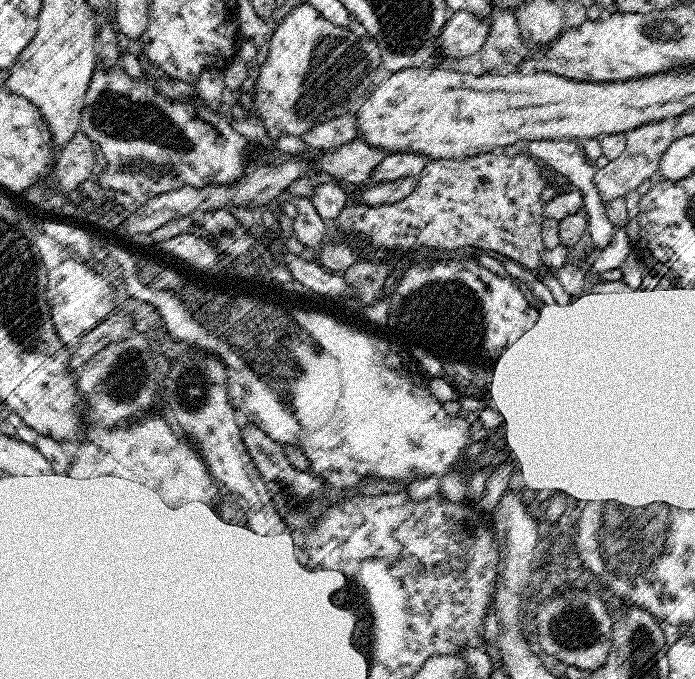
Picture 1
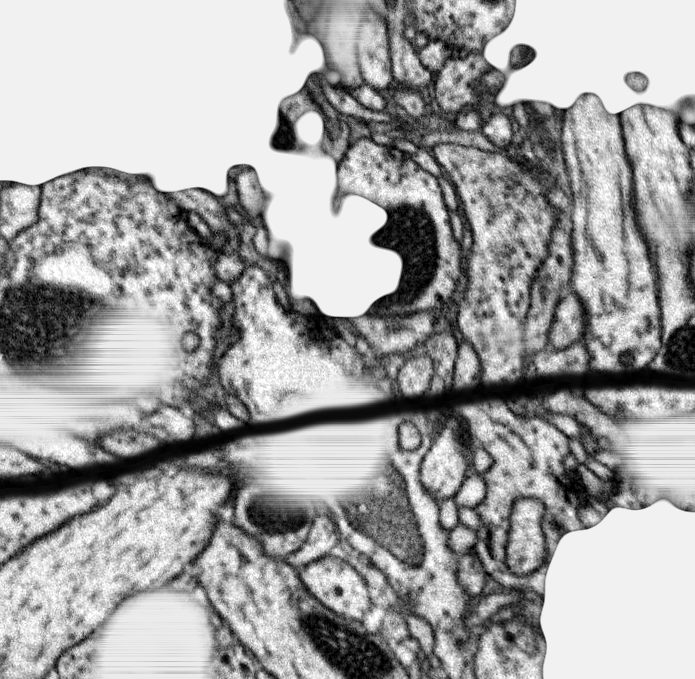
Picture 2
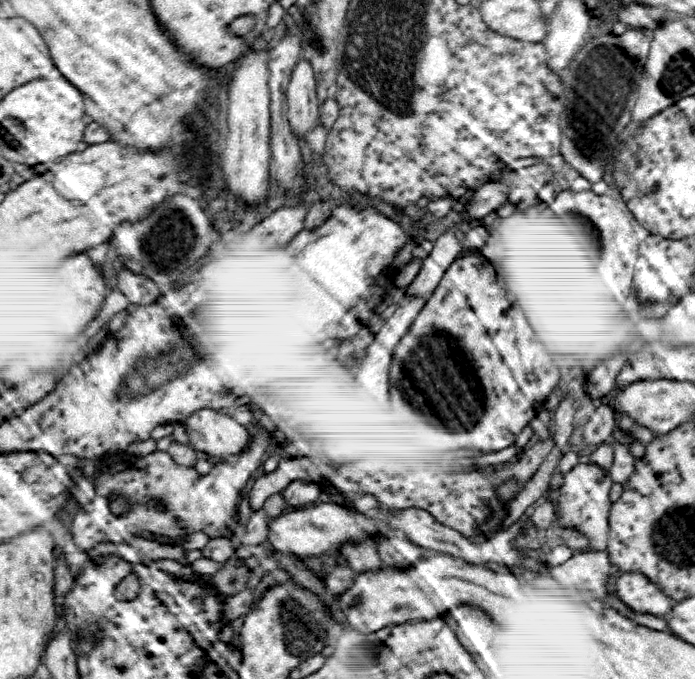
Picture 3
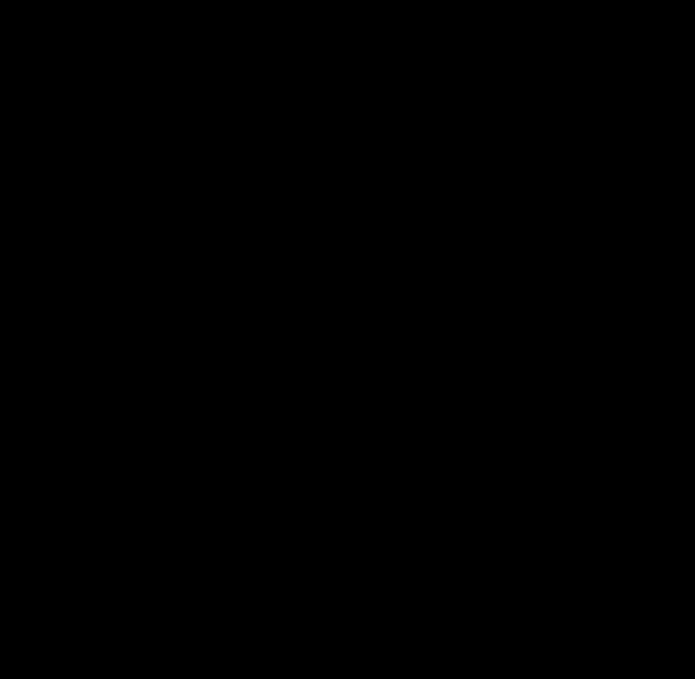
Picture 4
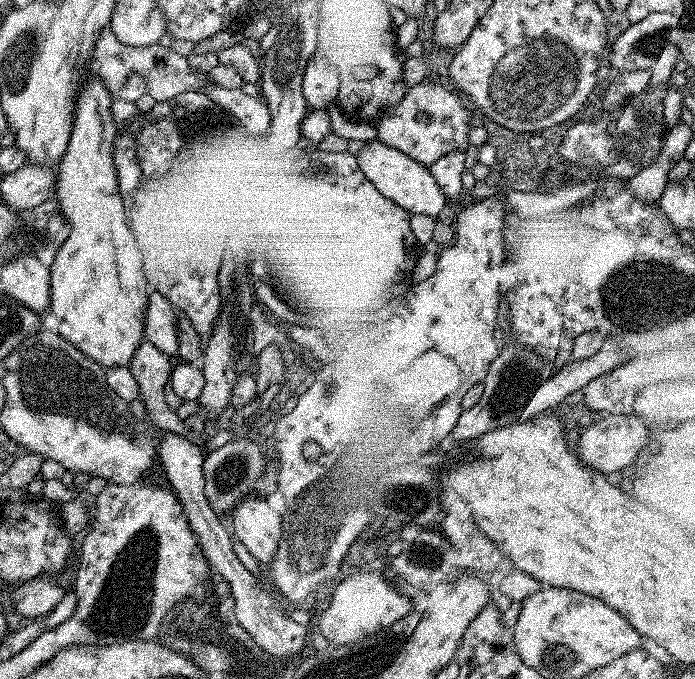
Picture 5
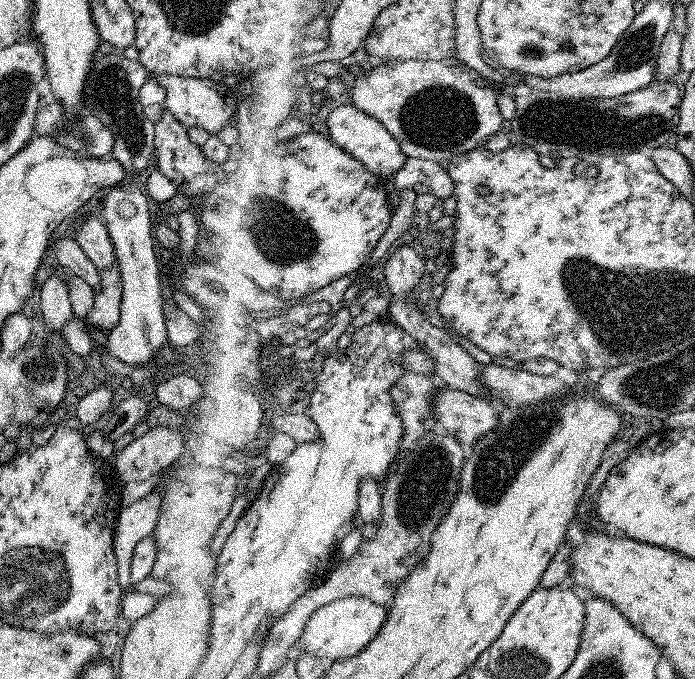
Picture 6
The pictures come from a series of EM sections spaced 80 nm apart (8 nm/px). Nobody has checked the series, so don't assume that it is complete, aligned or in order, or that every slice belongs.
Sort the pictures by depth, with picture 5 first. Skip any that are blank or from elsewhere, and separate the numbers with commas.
5, 1, 2, 3, 6

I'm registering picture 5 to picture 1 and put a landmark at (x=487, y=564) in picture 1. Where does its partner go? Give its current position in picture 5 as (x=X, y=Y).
(x=562, y=201)

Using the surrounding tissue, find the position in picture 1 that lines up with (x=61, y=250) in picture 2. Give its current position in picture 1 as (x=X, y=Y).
(x=407, y=639)

